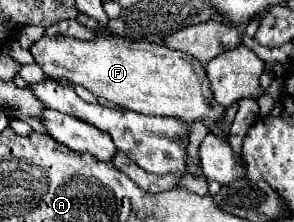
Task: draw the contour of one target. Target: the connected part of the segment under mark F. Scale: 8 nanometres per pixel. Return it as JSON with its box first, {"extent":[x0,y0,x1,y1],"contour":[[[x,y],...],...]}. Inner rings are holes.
{"extent":[31,36,225,128],"contour":[[[43,36],[31,46],[31,54],[49,76],[67,78],[73,86],[81,84],[97,98],[105,98],[139,114],[171,116],[185,122],[201,120],[207,128],[221,122],[225,114],[225,108],[213,98],[201,62],[181,50],[135,42],[121,36],[97,36],[95,40]]]}

